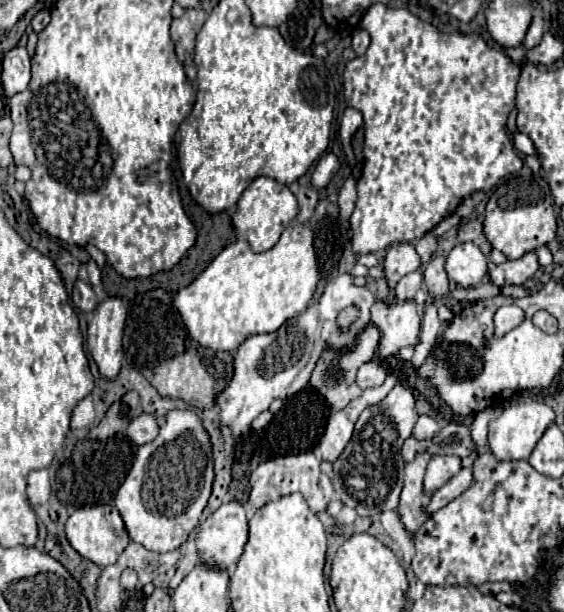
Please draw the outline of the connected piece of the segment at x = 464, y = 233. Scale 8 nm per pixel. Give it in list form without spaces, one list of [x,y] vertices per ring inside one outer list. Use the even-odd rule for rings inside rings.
[[[480,216],[470,218],[466,224],[462,224],[458,228],[458,240],[478,244],[486,256],[490,256],[490,252],[492,252],[492,246],[490,246],[490,242],[486,240],[486,236],[482,232],[482,218]]]

